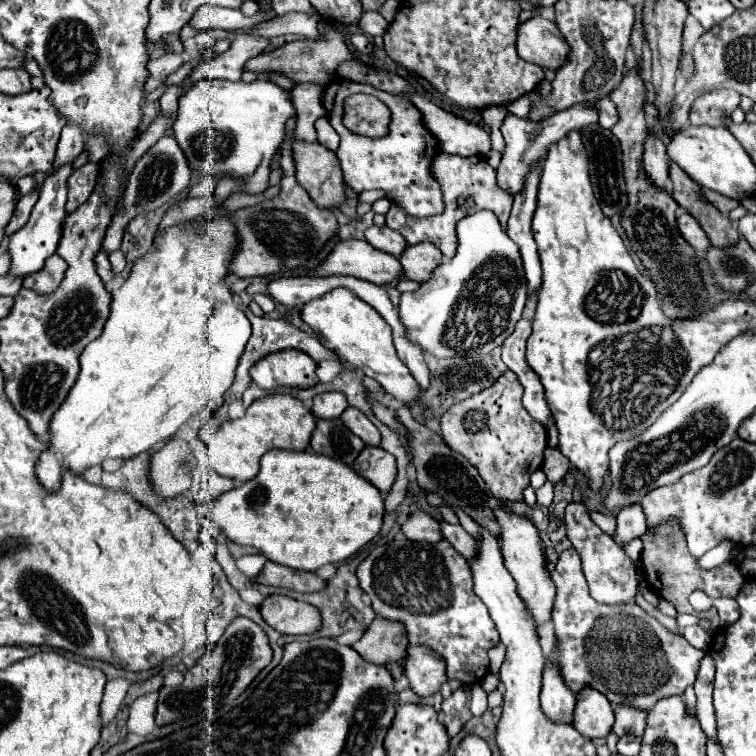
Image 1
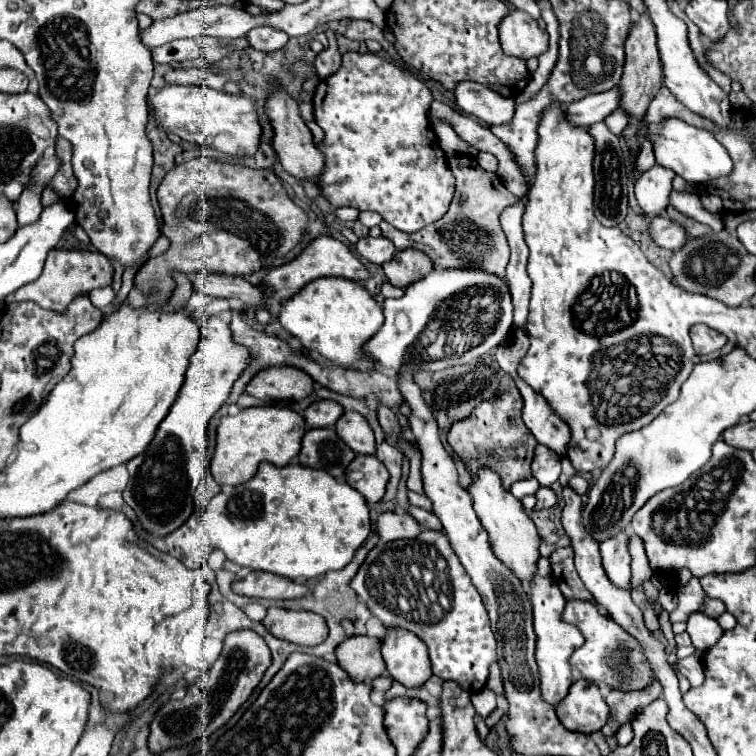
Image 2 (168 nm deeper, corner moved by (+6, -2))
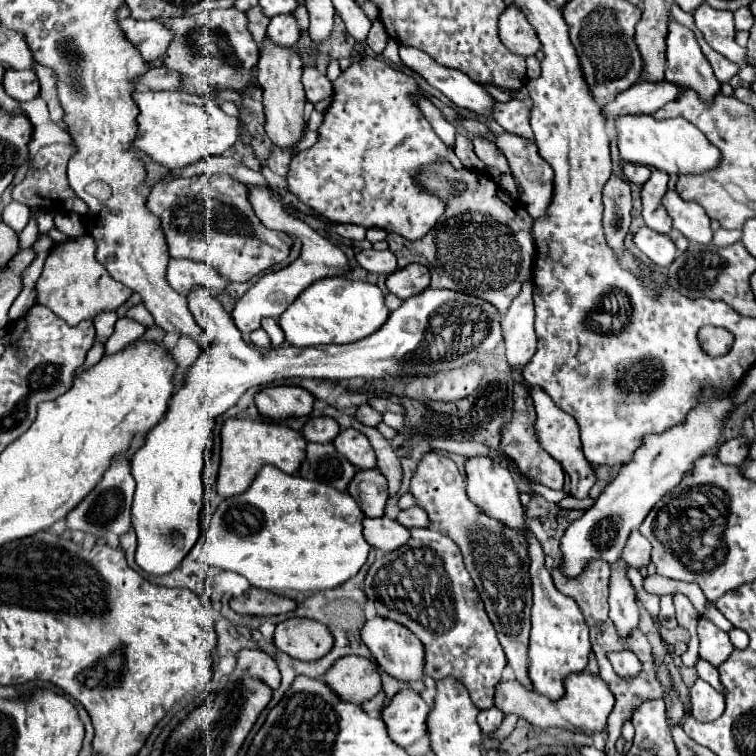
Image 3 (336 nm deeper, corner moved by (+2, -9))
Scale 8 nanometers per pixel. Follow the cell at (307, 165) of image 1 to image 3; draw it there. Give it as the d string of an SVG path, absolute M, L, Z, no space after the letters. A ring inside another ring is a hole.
M270 39L264 41L264 47L260 49L258 59L258 83L264 93L264 115L266 115L266 135L272 139L272 143L280 149L294 149L304 133L306 133L306 121L304 121L304 87L302 87L302 61L294 49L278 47Z

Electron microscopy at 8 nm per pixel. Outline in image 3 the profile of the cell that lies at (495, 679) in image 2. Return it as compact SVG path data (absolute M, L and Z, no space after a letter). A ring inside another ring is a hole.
M582 671L582 673L572 673L564 685L566 685L566 695L560 701L548 701L548 699L542 699L542 695L538 695L536 691L522 687L518 681L500 681L496 687L494 705L502 713L506 713L506 715L514 713L542 729L562 727L572 733L584 733L584 735L604 731L608 715L614 707L614 695L606 687L606 683L598 675Z

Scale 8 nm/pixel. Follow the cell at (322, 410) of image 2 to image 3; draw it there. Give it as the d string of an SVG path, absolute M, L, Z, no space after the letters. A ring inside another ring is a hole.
M312 417L302 429L306 441L314 443L330 443L340 433L340 425L334 417Z

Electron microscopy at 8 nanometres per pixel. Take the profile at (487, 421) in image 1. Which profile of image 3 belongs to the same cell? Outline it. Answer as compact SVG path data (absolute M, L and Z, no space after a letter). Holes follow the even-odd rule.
M516 383L514 393L512 393L512 419L502 427L500 447L516 463L516 467L522 471L522 475L526 475L530 481L542 483L550 489L562 489L562 483L564 483L562 467L540 447L540 443L534 435L534 421L536 421L536 413L534 413L534 405L528 395L528 389L524 385Z

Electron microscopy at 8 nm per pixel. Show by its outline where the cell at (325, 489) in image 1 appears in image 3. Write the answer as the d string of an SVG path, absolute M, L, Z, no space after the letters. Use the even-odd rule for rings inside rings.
M264 465L254 483L240 495L224 499L208 521L204 553L210 565L244 575L250 585L266 591L322 591L354 577L366 563L370 543L362 535L364 513L348 491L338 491L326 483L306 481L300 475L288 475L272 465Z

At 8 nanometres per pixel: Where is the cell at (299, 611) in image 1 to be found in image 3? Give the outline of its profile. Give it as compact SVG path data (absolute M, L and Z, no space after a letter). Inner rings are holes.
M292 617L276 625L274 643L290 657L314 661L324 657L332 649L334 639L324 623Z

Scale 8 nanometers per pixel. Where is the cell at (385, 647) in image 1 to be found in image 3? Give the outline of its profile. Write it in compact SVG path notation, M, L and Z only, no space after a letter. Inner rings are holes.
M356 655L338 659L338 663L334 663L324 675L324 681L344 701L358 705L372 699L382 689L378 667L370 659Z

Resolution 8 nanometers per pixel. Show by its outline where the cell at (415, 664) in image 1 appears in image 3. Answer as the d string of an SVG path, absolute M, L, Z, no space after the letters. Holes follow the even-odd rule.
M376 615L374 619L366 621L366 625L362 627L362 641L368 645L368 649L376 657L376 663L380 665L380 669L384 669L390 677L404 681L404 683L424 679L424 671L422 671L422 667L426 665L424 647L420 643L420 639L406 627Z

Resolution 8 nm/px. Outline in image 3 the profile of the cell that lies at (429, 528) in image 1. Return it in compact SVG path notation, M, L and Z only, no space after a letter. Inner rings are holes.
M382 515L376 519L364 519L364 537L374 549L386 553L402 547L410 539L410 529L402 527L398 521Z

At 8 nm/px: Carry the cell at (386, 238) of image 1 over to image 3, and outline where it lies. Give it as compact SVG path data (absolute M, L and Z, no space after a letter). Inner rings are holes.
M364 249L356 255L356 261L360 267L364 267L370 273L382 273L388 275L392 273L396 265L396 255L392 251L376 251L376 249Z

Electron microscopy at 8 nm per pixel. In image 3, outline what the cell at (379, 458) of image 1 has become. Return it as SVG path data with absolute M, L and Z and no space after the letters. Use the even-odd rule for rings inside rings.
M358 469L348 493L356 499L366 517L382 517L388 501L386 477L378 469Z

